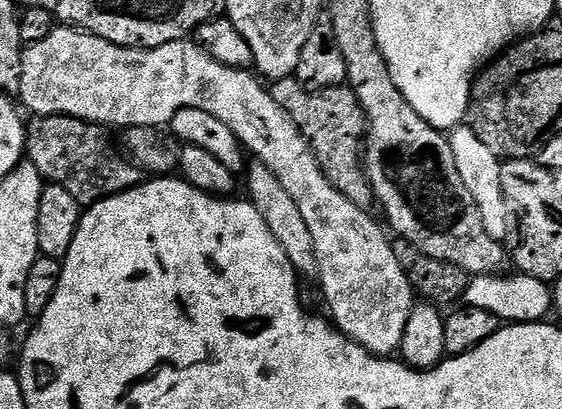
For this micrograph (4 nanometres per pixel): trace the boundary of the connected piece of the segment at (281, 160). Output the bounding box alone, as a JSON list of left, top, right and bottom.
[19,25,415,356]

